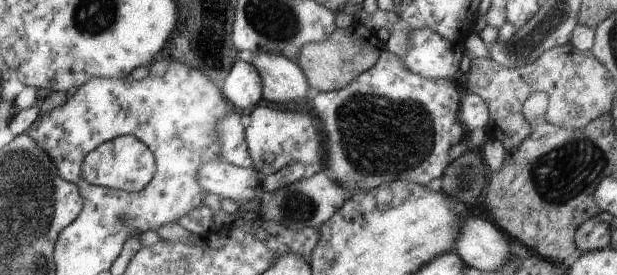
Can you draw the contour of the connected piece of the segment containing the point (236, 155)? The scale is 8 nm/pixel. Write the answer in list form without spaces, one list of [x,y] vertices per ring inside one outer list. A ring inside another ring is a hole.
[[[234,111],[217,122],[218,136],[222,147],[223,162],[242,168],[253,166],[247,144],[244,140],[245,113]]]

